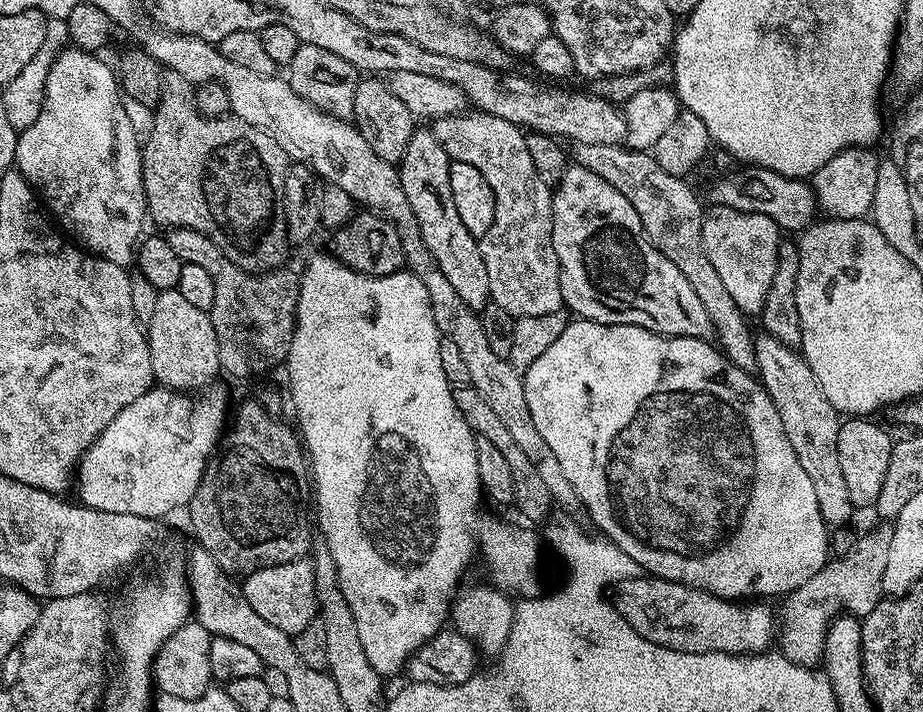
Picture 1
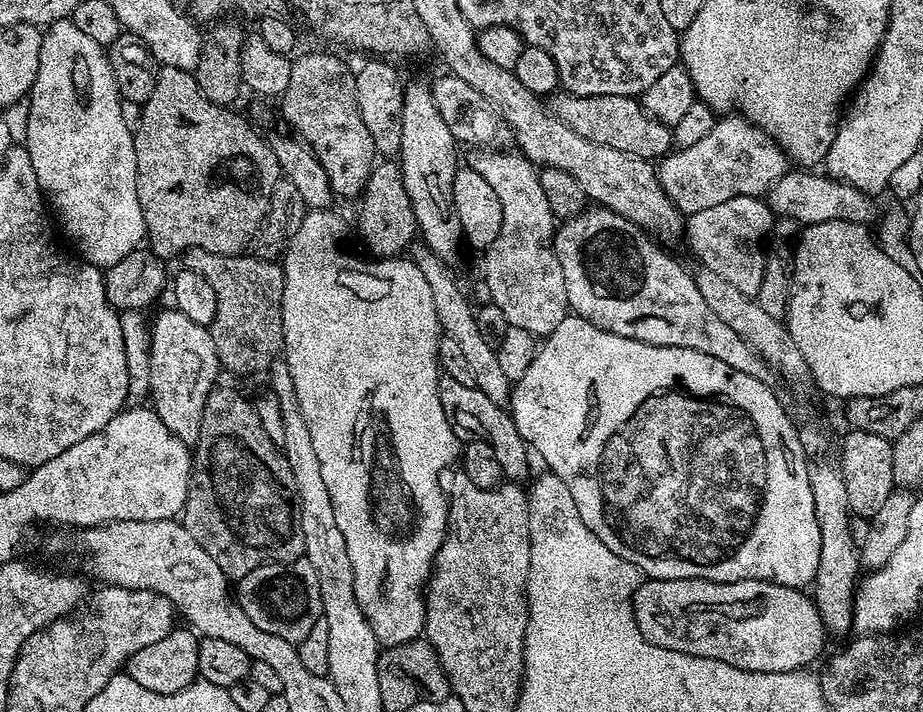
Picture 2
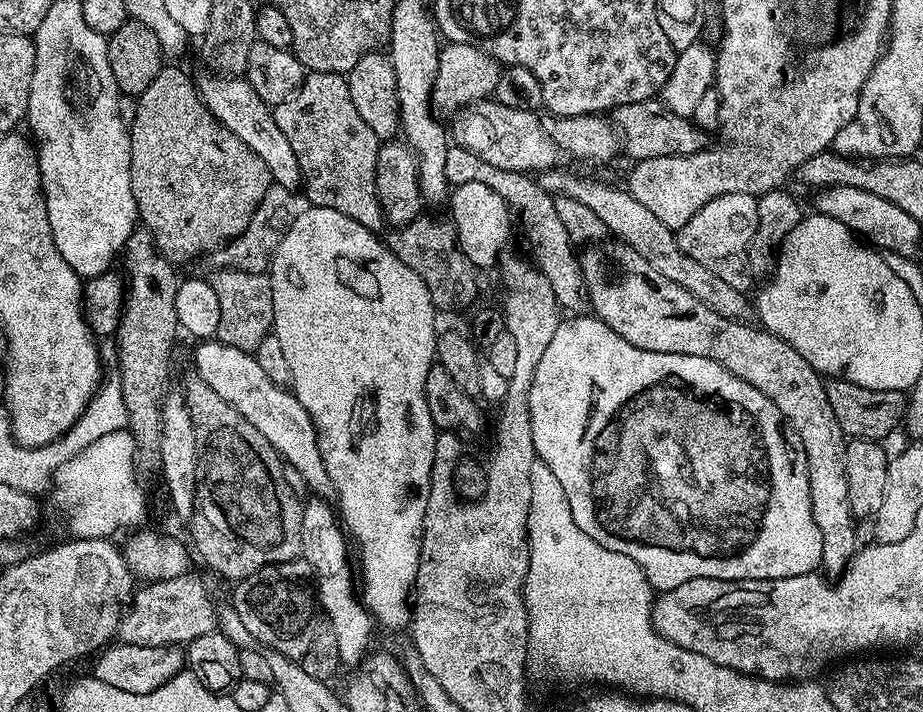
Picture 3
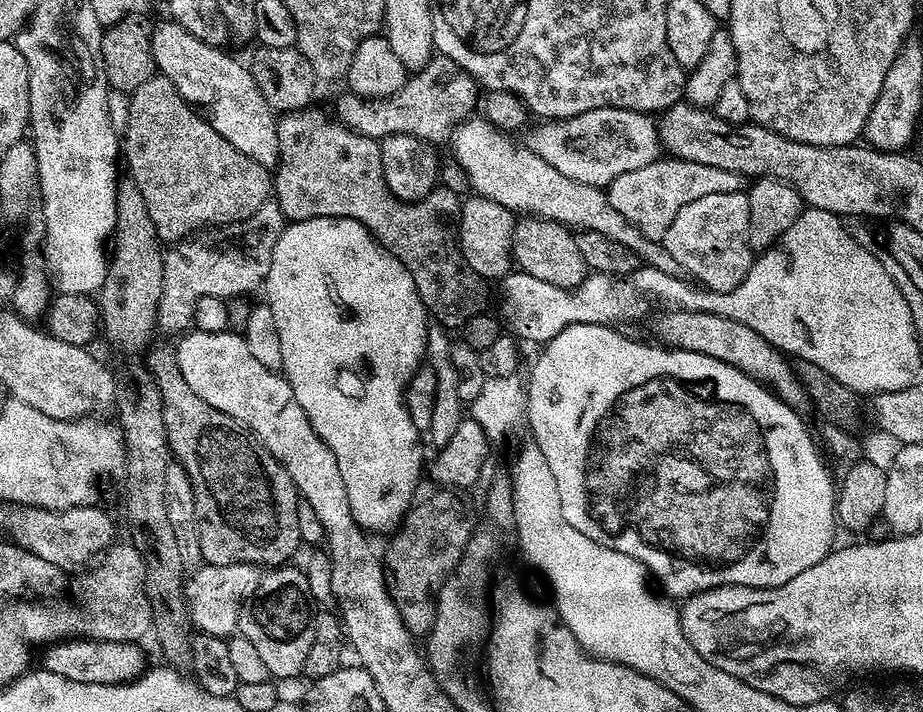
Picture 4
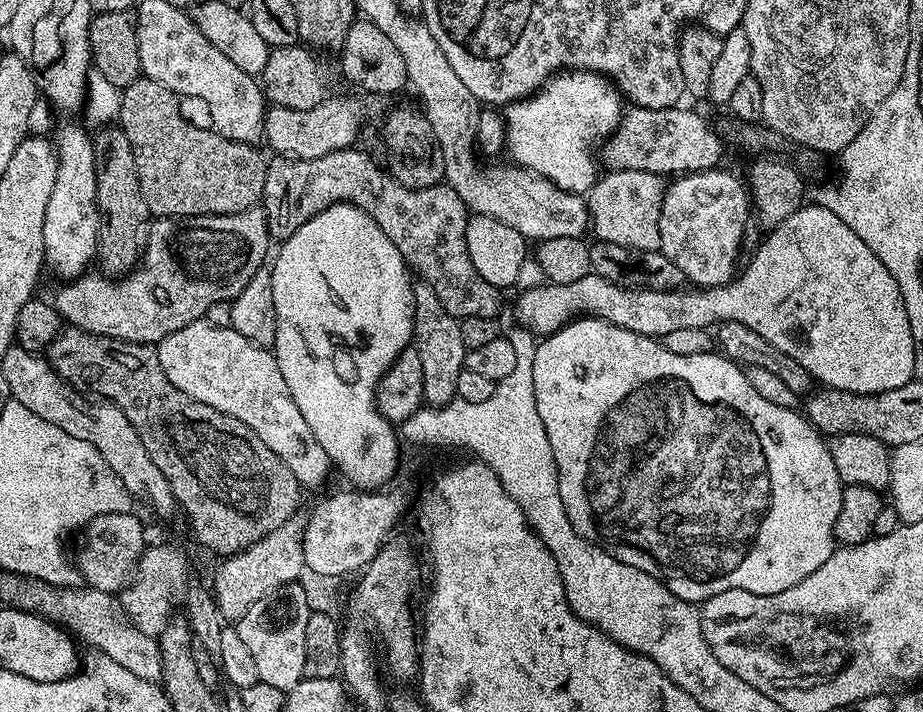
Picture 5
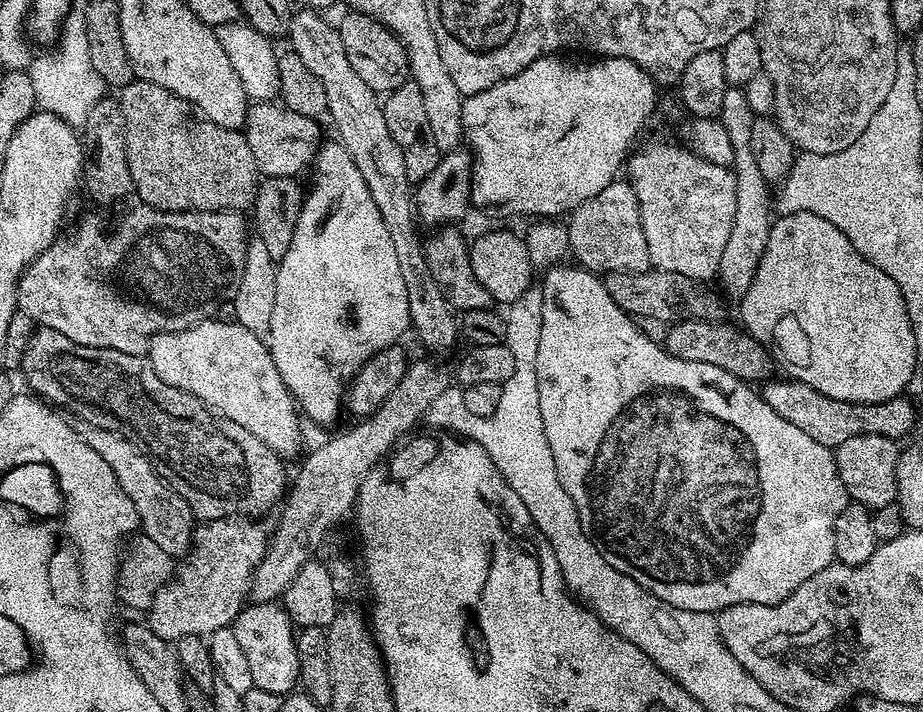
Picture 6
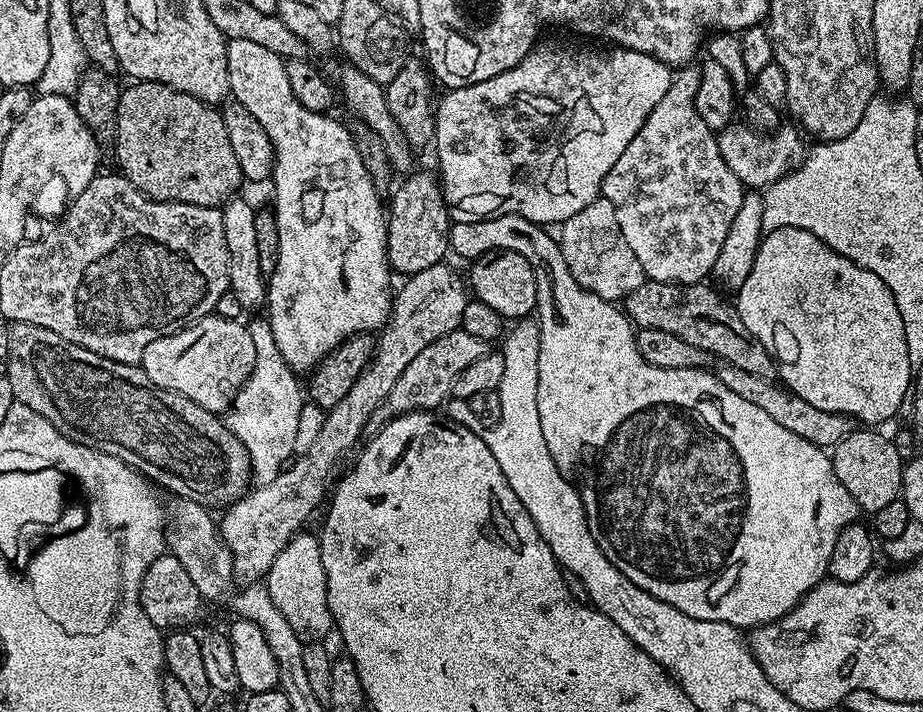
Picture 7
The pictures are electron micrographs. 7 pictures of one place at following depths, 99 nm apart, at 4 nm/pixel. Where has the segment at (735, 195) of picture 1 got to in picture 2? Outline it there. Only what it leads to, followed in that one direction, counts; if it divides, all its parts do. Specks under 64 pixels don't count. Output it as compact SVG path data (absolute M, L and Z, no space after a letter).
M789 170L785 172L784 176L778 182L774 182L774 186L766 193L768 207L777 217L794 220L800 226L817 224L818 222L834 222L835 220L845 220L865 226L877 223L877 201L873 197L867 196L854 186L843 184L840 180L834 180L827 174L817 172L816 170Z

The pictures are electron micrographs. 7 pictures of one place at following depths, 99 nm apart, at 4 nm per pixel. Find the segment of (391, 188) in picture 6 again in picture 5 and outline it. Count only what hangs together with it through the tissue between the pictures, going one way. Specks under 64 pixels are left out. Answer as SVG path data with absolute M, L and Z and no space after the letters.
M417 279L412 285L414 298L414 318L412 319L412 344L418 350L418 358L422 362L422 386L424 399L433 408L457 399L456 387L458 374L462 374L464 366L465 347L462 342L460 320L452 316L438 302L438 296L426 281Z

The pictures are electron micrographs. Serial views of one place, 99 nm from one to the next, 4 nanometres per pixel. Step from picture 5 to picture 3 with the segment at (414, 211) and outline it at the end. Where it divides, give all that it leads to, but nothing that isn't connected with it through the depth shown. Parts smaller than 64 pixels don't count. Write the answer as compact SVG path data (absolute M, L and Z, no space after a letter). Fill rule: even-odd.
M308 72L296 93L275 105L272 113L274 122L278 122L278 130L286 134L286 142L290 142L294 150L294 158L298 158L302 192L308 195L307 203L313 208L338 210L338 214L346 214L346 218L354 218L354 222L366 226L371 232L379 233L380 227L386 224L376 193L376 163L382 142L374 130L366 126L354 102L350 102L347 79L339 72ZM421 214L417 220L393 227L391 231L386 236L388 248L399 260L406 262L406 266L410 266L410 270L414 270L422 282L426 282L432 304L437 310L441 313L460 312L475 302L480 292L481 273L470 262L470 258L462 254L451 219L435 220L428 214Z

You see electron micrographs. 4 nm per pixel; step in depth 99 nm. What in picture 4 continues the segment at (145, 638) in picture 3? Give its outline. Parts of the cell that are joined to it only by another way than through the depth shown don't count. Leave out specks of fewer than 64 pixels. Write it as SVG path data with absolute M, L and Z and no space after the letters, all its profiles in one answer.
M205 564L199 565L194 576L187 577L184 600L188 603L188 618L193 629L206 636L231 637L240 623L240 611L255 596L261 569L255 564Z

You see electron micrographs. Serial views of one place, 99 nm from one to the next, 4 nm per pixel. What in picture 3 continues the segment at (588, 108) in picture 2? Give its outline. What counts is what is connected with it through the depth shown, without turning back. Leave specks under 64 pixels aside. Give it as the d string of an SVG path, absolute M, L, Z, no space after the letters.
M659 98L618 106L612 109L610 119L622 141L623 151L628 151L633 161L694 154L710 144L709 133L702 131L689 117L674 114Z

